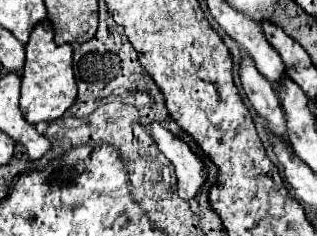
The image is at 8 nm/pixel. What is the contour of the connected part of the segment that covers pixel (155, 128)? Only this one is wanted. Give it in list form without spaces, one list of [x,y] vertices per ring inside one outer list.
[[[157,121],[147,123],[145,131],[153,137],[159,151],[175,165],[175,173],[179,181],[177,195],[185,201],[193,201],[201,183],[205,181],[201,157],[193,153],[185,141],[175,137],[171,131],[163,129]]]

